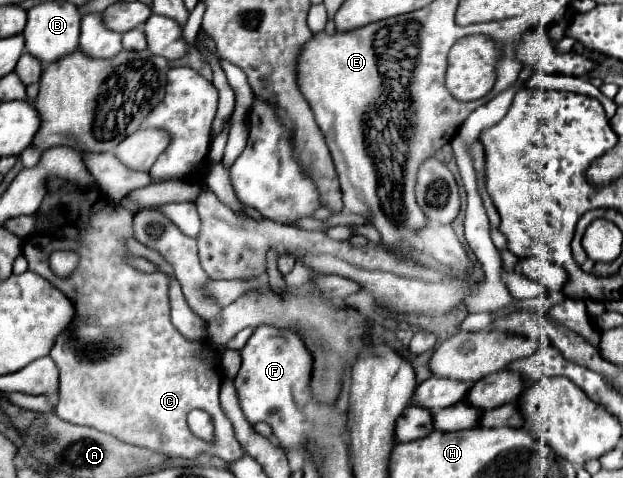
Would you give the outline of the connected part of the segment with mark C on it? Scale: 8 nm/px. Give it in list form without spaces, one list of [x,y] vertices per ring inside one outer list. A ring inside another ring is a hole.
[[[111,206],[109,212],[103,210],[95,216],[91,232],[81,230],[81,242],[31,236],[23,246],[29,270],[55,284],[75,306],[73,322],[55,338],[49,354],[61,374],[57,416],[171,458],[177,458],[177,438],[187,434],[185,438],[195,442],[195,458],[207,454],[235,462],[245,450],[219,406],[219,362],[207,356],[203,340],[187,340],[171,324],[169,276],[161,272],[145,274],[127,264],[131,252],[125,240],[133,238],[131,222],[133,214],[129,210]],[[55,250],[79,252],[81,262],[71,278],[63,280],[51,272],[47,260]],[[195,408],[209,412],[215,426],[215,444],[193,438],[187,428],[181,428],[187,422],[187,414]]]

